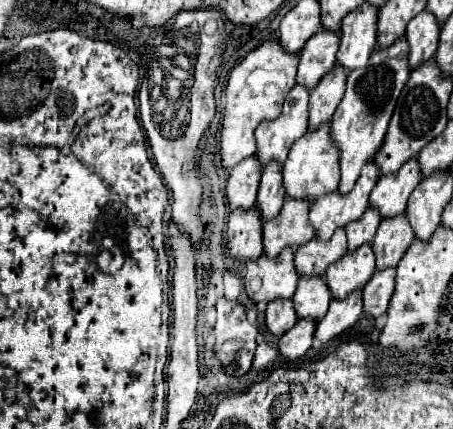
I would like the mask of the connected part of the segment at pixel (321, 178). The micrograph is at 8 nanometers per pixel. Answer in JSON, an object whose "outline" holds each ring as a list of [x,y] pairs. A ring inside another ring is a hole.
{"outline":[[[327,127],[323,131],[315,131],[315,135],[303,135],[295,147],[291,147],[287,163],[283,165],[283,189],[289,199],[301,199],[307,203],[315,203],[327,193],[337,191],[339,187],[339,159],[335,147],[331,147],[331,139],[327,139]]]}

